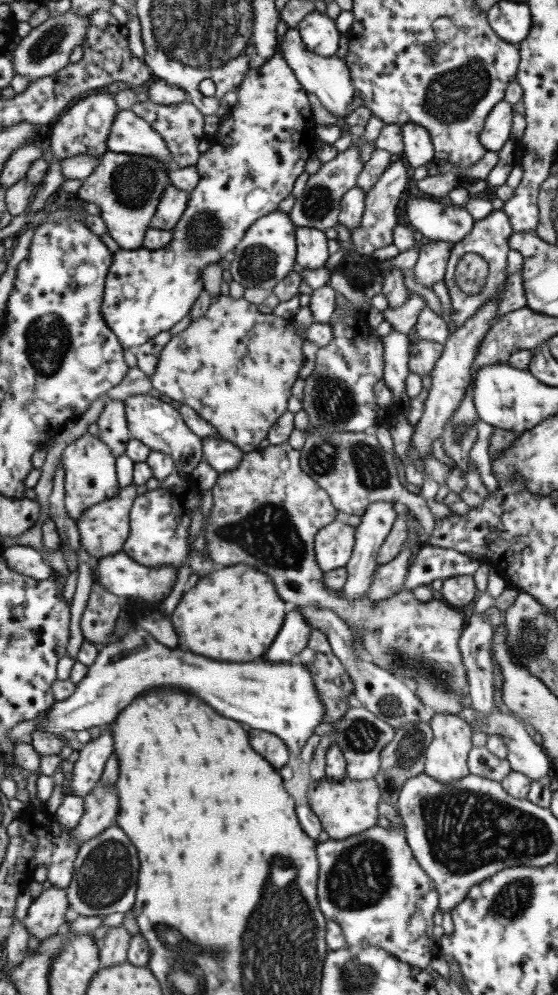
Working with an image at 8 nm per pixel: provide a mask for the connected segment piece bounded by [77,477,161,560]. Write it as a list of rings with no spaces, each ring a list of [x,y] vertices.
[[[153,477],[151,480],[147,480],[147,484],[144,484],[143,488],[135,484],[123,487],[119,495],[100,502],[96,504],[95,507],[91,507],[85,511],[77,521],[80,532],[80,542],[82,546],[84,546],[84,550],[97,560],[105,556],[123,552],[124,544],[128,542],[129,535],[132,531],[130,512],[132,511],[135,499],[142,493],[142,490],[150,491],[160,485],[161,482]]]

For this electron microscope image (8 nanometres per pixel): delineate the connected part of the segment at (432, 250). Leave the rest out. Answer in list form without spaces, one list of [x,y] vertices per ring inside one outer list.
[[[429,241],[419,246],[418,257],[412,269],[415,280],[431,288],[438,280],[442,280],[446,272],[446,262],[453,247],[453,242]]]

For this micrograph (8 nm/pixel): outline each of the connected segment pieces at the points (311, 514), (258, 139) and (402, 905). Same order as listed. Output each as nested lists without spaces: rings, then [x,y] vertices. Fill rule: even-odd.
[[[270,444],[264,449],[245,453],[241,464],[235,469],[229,472],[220,473],[217,484],[211,489],[213,492],[214,504],[210,510],[208,516],[208,523],[204,526],[204,538],[206,539],[206,552],[208,556],[211,556],[214,562],[223,564],[224,566],[233,566],[233,564],[249,564],[249,566],[255,566],[255,568],[261,568],[261,572],[269,572],[269,576],[273,576],[281,598],[290,607],[303,607],[303,606],[316,606],[317,608],[330,608],[334,610],[341,618],[349,625],[354,632],[360,632],[362,630],[363,645],[365,649],[371,653],[371,662],[378,665],[381,669],[387,670],[391,675],[399,677],[399,680],[403,680],[407,685],[410,685],[414,691],[416,698],[425,706],[428,706],[435,715],[439,713],[447,713],[447,715],[460,716],[461,705],[467,702],[465,700],[467,680],[463,664],[461,662],[461,654],[459,648],[457,648],[457,638],[463,628],[463,616],[462,613],[448,606],[445,602],[441,602],[437,597],[427,602],[419,602],[413,595],[412,591],[408,588],[403,588],[397,591],[393,596],[388,599],[377,601],[374,603],[369,595],[363,595],[362,599],[352,601],[348,599],[343,590],[332,591],[325,582],[325,572],[320,567],[316,559],[316,536],[321,529],[324,529],[335,521],[337,514],[341,512],[336,505],[332,503],[332,497],[321,485],[312,477],[308,472],[304,471],[301,466],[301,450],[295,450],[291,448],[291,444]]]
[[[280,47],[277,54],[272,56],[263,66],[252,68],[248,72],[243,79],[243,84],[238,88],[237,93],[238,103],[235,107],[231,108],[231,116],[219,124],[219,129],[210,140],[210,147],[202,153],[201,159],[196,165],[200,181],[191,193],[188,210],[184,212],[182,220],[173,230],[173,235],[175,235],[176,239],[171,244],[168,244],[167,247],[157,250],[149,250],[143,247],[137,250],[119,249],[114,253],[113,264],[106,280],[104,304],[101,305],[101,309],[109,328],[118,336],[124,348],[134,349],[143,346],[143,344],[148,343],[151,339],[155,339],[158,334],[171,330],[177,322],[181,322],[187,314],[192,312],[192,309],[196,307],[197,300],[200,299],[201,293],[203,293],[205,289],[205,281],[203,278],[204,270],[216,262],[221,263],[227,252],[231,252],[231,250],[234,251],[241,244],[245,234],[247,234],[249,228],[253,227],[253,224],[256,224],[257,221],[271,214],[271,212],[278,210],[279,204],[293,192],[293,186],[295,186],[295,182],[297,182],[297,177],[305,172],[307,161],[313,158],[314,142],[317,139],[315,132],[318,125],[315,124],[315,120],[313,119],[311,102],[309,102],[309,96],[307,96],[304,85],[302,85],[301,81],[296,77],[292,65],[288,63],[288,59],[284,56],[284,52],[280,50]]]
[[[379,824],[373,828],[369,828],[368,831],[361,832],[350,836],[348,839],[335,840],[327,839],[321,841],[317,845],[318,856],[320,857],[320,880],[318,883],[318,892],[320,899],[320,909],[324,912],[328,921],[335,921],[341,925],[344,930],[346,941],[351,947],[371,947],[380,945],[381,948],[388,949],[393,956],[399,957],[405,964],[411,964],[417,968],[425,968],[429,962],[437,954],[437,948],[435,948],[435,942],[431,938],[431,932],[433,932],[433,912],[437,910],[437,897],[438,892],[435,890],[433,881],[421,870],[419,863],[415,860],[413,853],[407,846],[407,837],[405,836],[403,828],[396,828],[389,825],[388,827],[381,827]]]

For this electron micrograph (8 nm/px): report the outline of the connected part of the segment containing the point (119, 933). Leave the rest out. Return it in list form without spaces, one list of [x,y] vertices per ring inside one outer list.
[[[122,925],[111,927],[101,943],[101,966],[107,968],[127,961],[132,937],[132,933]]]

